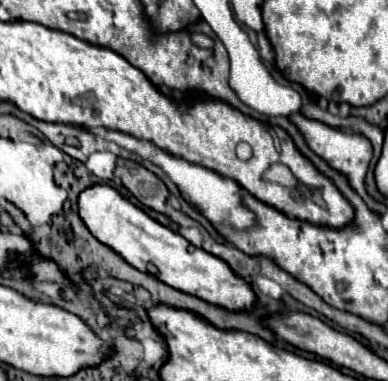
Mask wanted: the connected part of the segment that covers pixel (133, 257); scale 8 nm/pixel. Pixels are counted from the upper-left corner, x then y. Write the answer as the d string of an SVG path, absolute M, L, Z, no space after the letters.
M93 184L91 188L85 188L77 198L77 208L79 218L89 228L89 232L137 270L153 274L161 282L185 294L225 306L227 310L245 310L255 304L255 292L251 286L237 278L237 274L233 274L233 270L229 270L221 258L195 248L181 234L155 222L141 208L123 198L113 186Z

